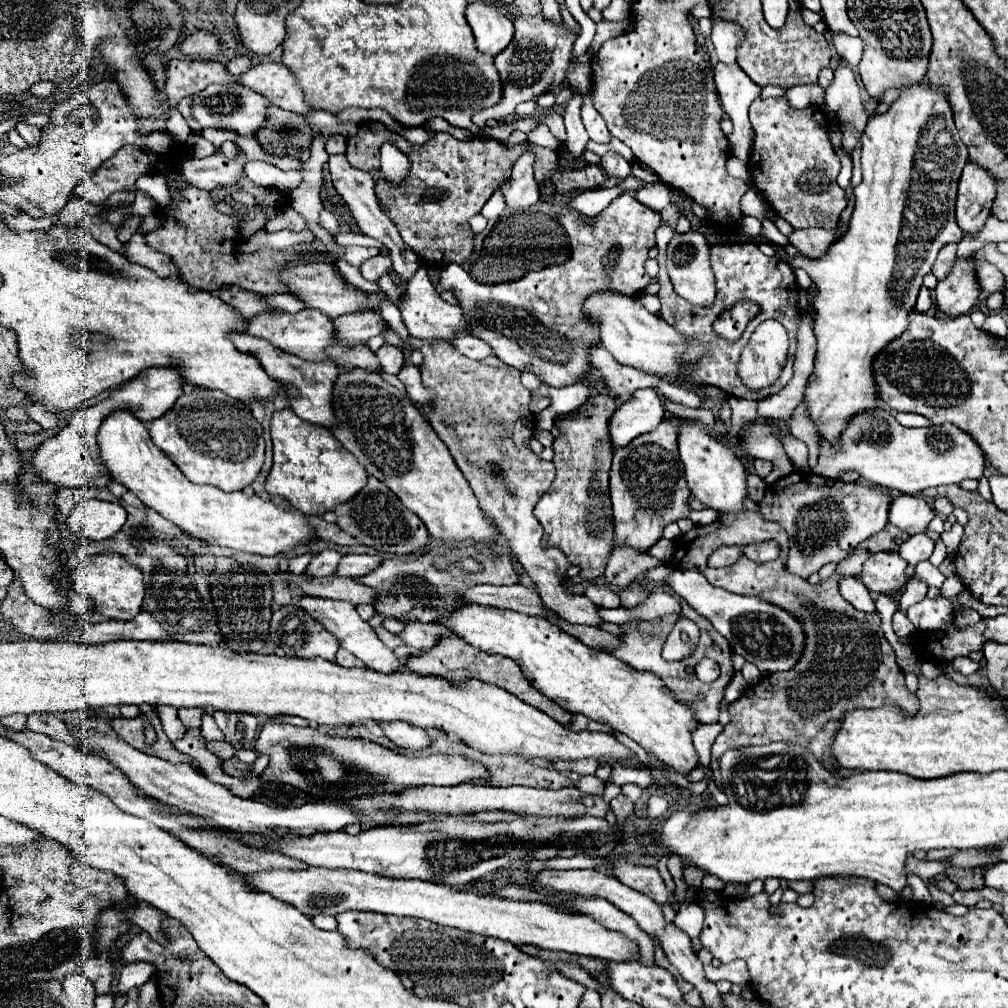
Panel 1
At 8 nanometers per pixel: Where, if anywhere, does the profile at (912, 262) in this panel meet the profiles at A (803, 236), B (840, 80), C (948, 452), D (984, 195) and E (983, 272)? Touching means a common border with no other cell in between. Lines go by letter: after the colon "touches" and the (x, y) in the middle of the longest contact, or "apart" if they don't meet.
A: touches (825, 253)
B: touches (863, 129)
C: touches (845, 425)
D: touches (956, 198)
E: apart

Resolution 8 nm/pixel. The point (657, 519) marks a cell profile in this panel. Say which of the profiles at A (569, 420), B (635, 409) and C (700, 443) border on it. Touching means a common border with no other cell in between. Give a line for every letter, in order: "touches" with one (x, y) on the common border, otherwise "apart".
A: touches (610, 497)
B: touches (640, 434)
C: touches (682, 463)

